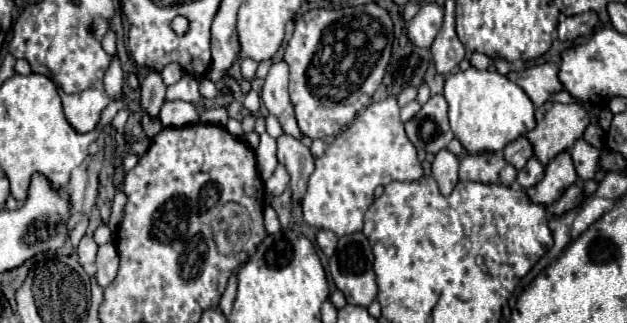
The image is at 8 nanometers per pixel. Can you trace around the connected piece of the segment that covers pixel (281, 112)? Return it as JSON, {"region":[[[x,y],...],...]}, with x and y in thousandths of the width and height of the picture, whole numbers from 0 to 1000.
{"region":[[[455,192],[435,198],[423,241],[416,303],[419,303],[429,353],[442,359],[442,372],[448,378],[451,409],[464,415],[470,427],[480,427],[480,402],[477,402],[470,353],[467,353],[458,266],[461,266],[461,204]]]}

